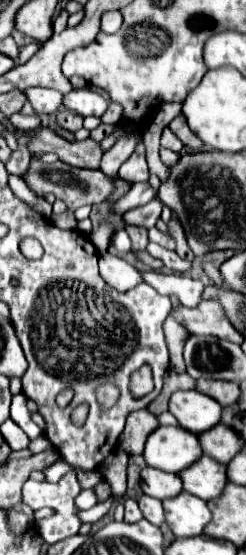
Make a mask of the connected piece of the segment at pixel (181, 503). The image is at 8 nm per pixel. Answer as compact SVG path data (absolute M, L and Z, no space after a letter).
M182 491L180 495L162 501L166 523L172 529L176 537L196 537L202 535L204 527L212 519L210 509L206 507L206 501L188 495Z

